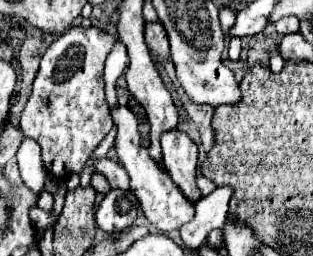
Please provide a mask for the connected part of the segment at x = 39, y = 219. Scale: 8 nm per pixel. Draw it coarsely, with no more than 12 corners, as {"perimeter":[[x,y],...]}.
{"perimeter":[[34,204],[30,210],[34,228],[42,230],[52,224],[54,214]]}

